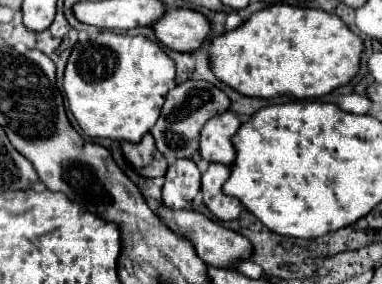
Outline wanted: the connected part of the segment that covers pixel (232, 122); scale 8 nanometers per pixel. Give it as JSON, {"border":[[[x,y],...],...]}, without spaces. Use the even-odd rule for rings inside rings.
{"border":[[[230,110],[206,122],[200,134],[200,156],[208,162],[230,166],[236,158],[236,150],[230,144],[230,138],[238,128],[240,128],[238,114]]]}

